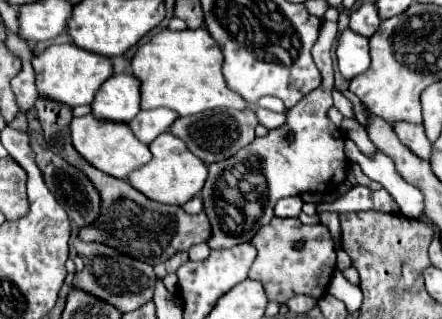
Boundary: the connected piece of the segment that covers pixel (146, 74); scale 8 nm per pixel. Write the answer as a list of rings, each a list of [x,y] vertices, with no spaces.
[[[200,27],[196,31],[170,31],[162,29],[148,43],[140,45],[132,59],[132,75],[140,81],[140,109],[166,107],[176,111],[180,117],[194,115],[206,109],[226,107],[244,109],[248,103],[240,95],[228,89],[222,71],[222,51],[208,33]]]

